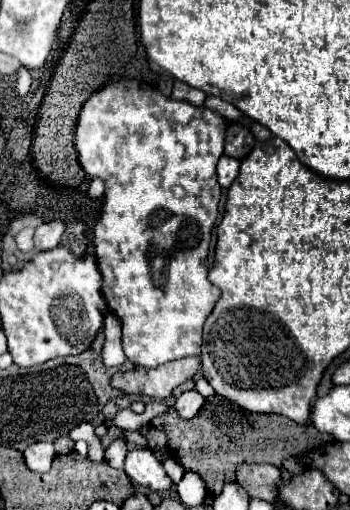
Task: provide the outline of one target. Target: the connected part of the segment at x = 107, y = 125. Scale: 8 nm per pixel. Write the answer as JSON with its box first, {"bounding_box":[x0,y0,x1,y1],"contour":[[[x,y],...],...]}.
{"bounding_box":[76,80,228,368],"contour":[[[118,80],[110,82],[102,90],[94,92],[86,104],[80,110],[78,124],[76,124],[76,152],[82,170],[88,176],[102,178],[106,184],[104,190],[104,204],[102,204],[102,214],[94,226],[94,254],[96,254],[96,264],[102,274],[102,296],[108,304],[108,310],[120,320],[122,324],[122,346],[124,354],[134,366],[146,366],[154,368],[160,364],[166,364],[176,358],[186,358],[186,356],[198,356],[202,348],[202,326],[210,310],[214,308],[220,292],[214,284],[208,280],[208,268],[206,268],[206,256],[208,256],[208,244],[212,236],[212,228],[218,216],[218,202],[220,202],[220,184],[216,180],[216,164],[224,152],[224,136],[228,130],[228,120],[220,116],[218,112],[206,108],[206,106],[192,106],[188,102],[174,100],[170,96],[164,96],[160,90],[156,90],[150,84],[138,82],[138,80]]]}

